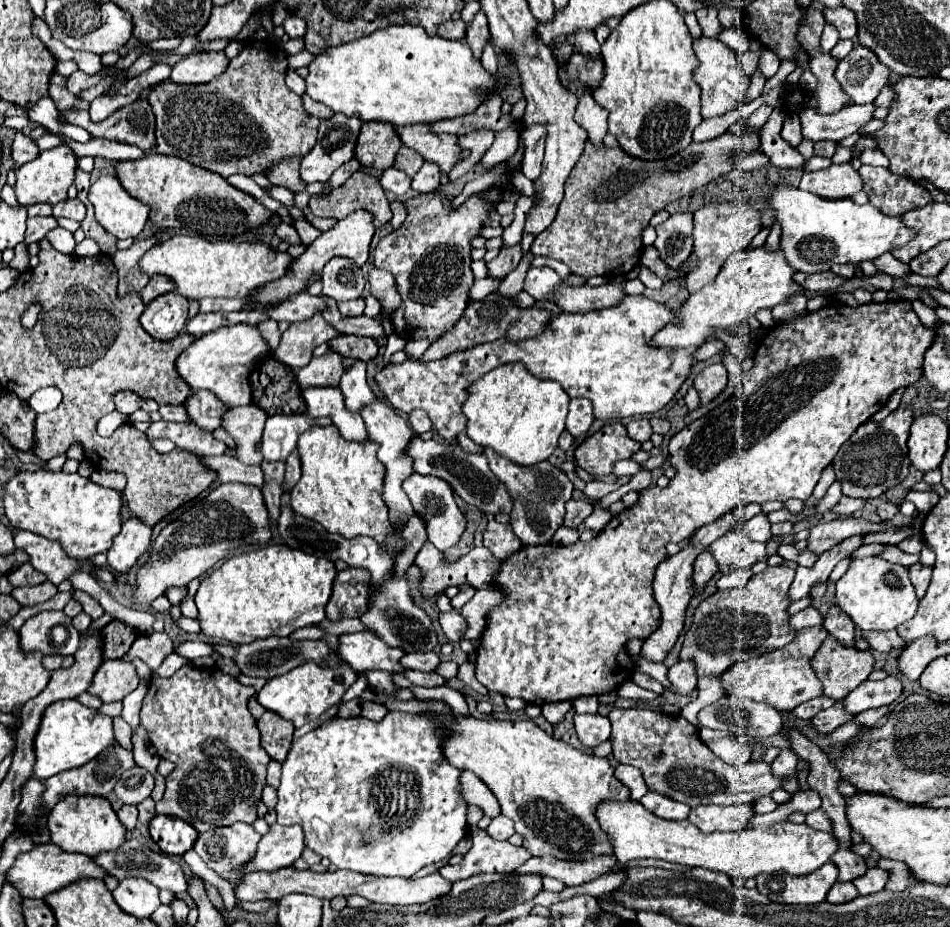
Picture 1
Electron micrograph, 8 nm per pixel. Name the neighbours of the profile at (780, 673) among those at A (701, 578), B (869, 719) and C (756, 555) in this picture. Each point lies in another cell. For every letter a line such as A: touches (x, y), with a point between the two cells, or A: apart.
A: apart
B: apart
C: apart

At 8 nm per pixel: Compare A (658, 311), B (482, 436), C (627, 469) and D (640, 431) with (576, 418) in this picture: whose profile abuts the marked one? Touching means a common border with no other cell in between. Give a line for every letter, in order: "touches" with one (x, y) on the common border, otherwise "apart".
A: touches (588, 400)
B: touches (566, 413)
C: apart
D: apart

